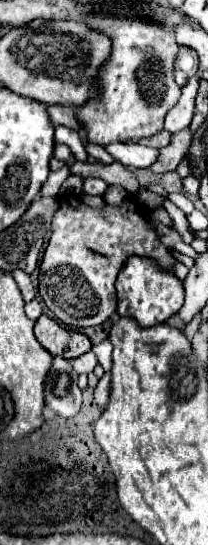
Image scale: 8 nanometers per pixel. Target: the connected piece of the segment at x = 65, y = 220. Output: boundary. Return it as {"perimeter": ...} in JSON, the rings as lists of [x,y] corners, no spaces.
{"perimeter":[[[60,193],[58,211],[52,217],[50,229],[52,237],[40,263],[38,291],[56,319],[70,327],[102,325],[116,311],[114,281],[128,257],[150,257],[164,271],[172,271],[178,263],[148,225],[144,209],[132,195],[128,195],[128,201],[124,199],[124,205],[120,207],[104,205],[102,209],[94,209],[74,193]]]}

